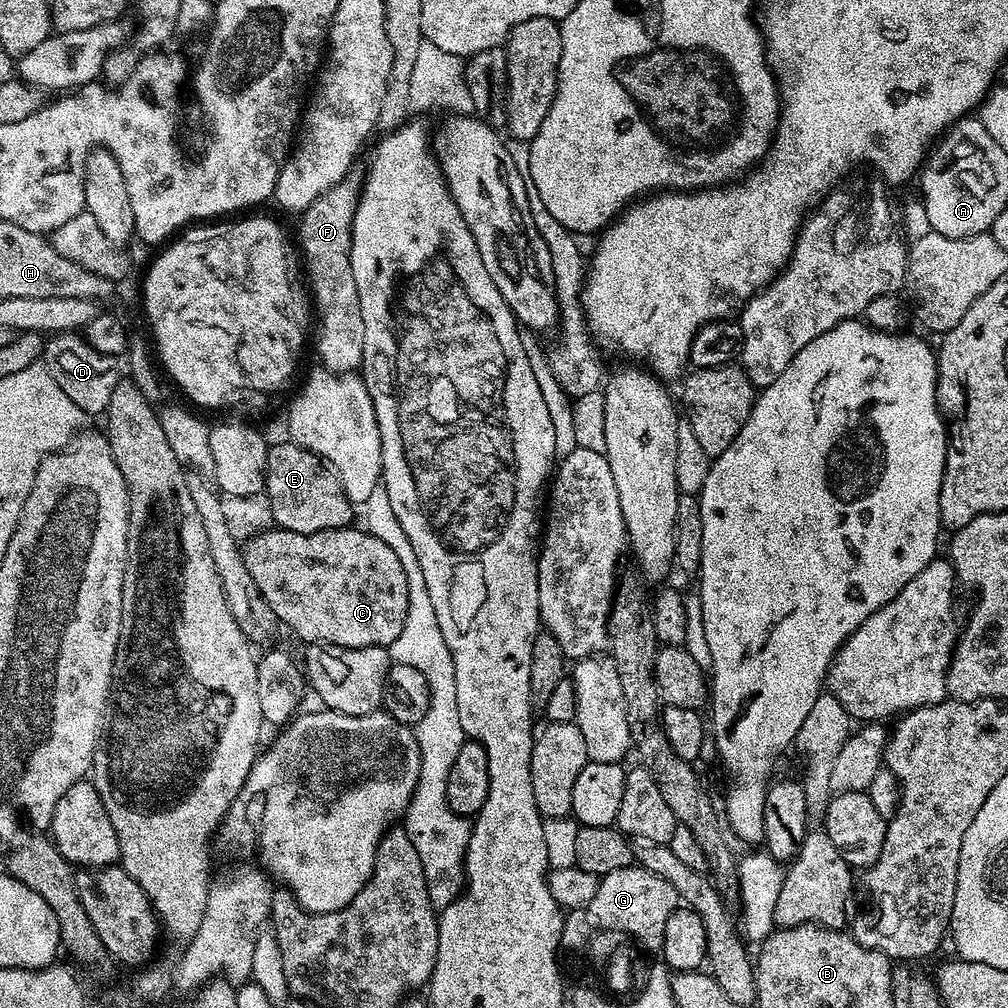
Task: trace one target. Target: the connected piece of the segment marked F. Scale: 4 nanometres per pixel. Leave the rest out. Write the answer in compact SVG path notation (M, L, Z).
M346 178L342 182L338 182L330 190L326 190L326 194L322 194L317 200L310 205L307 210L299 217L300 220L300 248L304 251L304 268L308 271L308 284L312 287L312 300L316 303L316 320L320 323L320 333L316 336L316 352L320 355L319 363L327 368L330 372L338 372L341 374L352 374L357 371L365 363L364 355L364 327L362 326L362 306L358 306L358 290L354 286L354 274L350 270L350 242L352 241L352 223L354 222L354 214L356 213L356 202L360 199L360 189L362 187L359 179Z

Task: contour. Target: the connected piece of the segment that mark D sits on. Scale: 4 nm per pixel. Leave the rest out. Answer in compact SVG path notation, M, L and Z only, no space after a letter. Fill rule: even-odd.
M58 332L47 337L42 363L49 374L62 386L66 398L74 402L85 414L92 412L107 413L110 394L114 394L114 386L118 386L122 373L112 368L113 357L105 356L91 347L83 335L75 332Z

